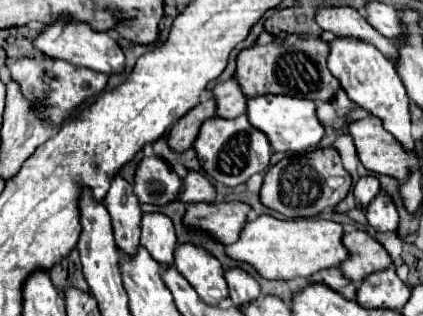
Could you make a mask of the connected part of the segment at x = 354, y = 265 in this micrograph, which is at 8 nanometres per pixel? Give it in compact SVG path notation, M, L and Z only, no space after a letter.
M365 230L345 232L343 244L351 252L351 256L343 262L341 270L355 284L363 282L371 272L385 270L393 264L387 250Z

